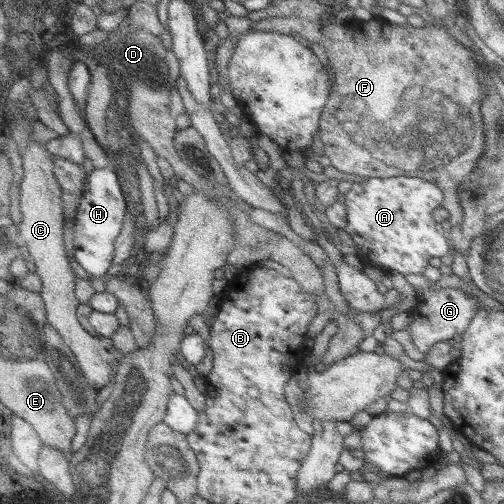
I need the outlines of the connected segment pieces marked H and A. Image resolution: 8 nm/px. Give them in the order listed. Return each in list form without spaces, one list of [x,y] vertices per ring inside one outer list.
[[[112,168],[93,169],[86,176],[87,192],[82,194],[73,218],[73,258],[90,277],[103,278],[113,259],[113,241],[119,234],[126,202]]]
[[[393,175],[389,178],[366,178],[362,181],[353,180],[349,190],[343,195],[345,208],[345,227],[338,229],[340,236],[351,238],[355,244],[355,255],[364,266],[373,267],[390,273],[421,275],[429,260],[447,255],[450,248],[441,225],[432,217],[432,212],[440,207],[441,189],[432,182],[416,176]]]

